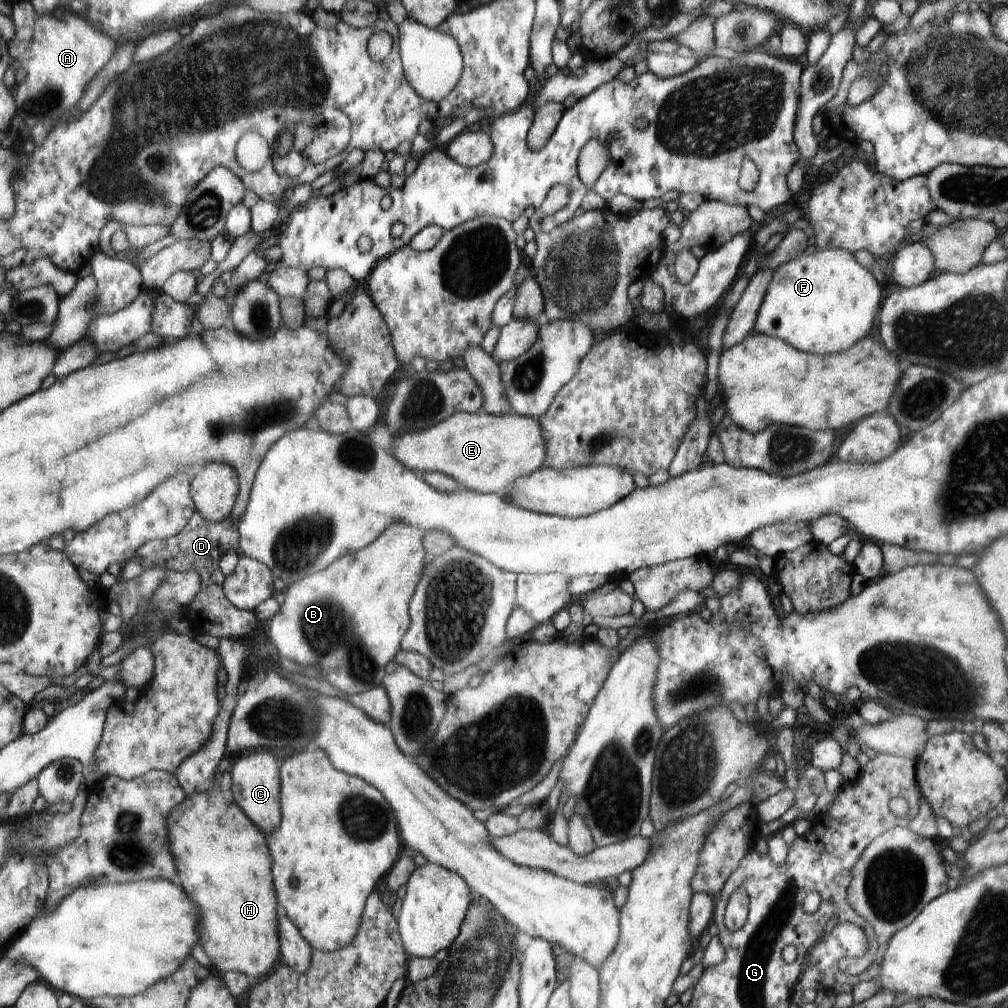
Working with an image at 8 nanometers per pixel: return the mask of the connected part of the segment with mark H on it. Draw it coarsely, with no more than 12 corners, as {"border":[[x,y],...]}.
{"border":[[216,787],[172,814],[217,972],[304,972],[268,838]]}

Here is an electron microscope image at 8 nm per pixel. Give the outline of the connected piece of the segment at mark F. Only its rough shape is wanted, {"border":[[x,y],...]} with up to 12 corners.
{"border":[[844,249],[781,264],[754,332],[815,355],[870,334],[882,292]]}

